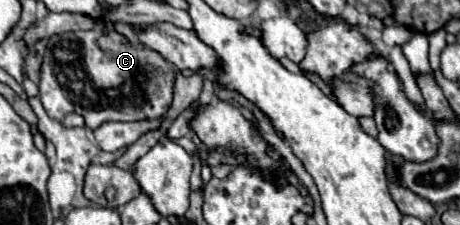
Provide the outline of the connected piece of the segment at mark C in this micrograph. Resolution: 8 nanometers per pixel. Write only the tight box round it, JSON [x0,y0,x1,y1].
[38,29,172,129]

